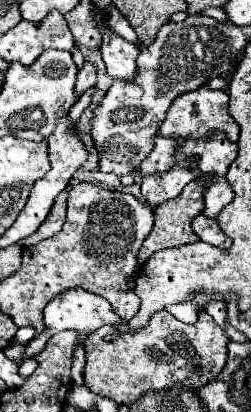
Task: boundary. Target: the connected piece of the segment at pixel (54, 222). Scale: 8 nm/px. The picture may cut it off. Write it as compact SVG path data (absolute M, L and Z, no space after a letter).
M70 186L66 190L62 190L62 194L54 200L54 206L52 206L52 212L50 216L44 220L44 224L32 234L32 236L26 236L22 238L18 244L20 246L32 246L32 244L38 244L50 236L54 236L56 232L60 232L60 228L64 226L64 220L66 220L66 202L68 202L68 192L70 192Z

